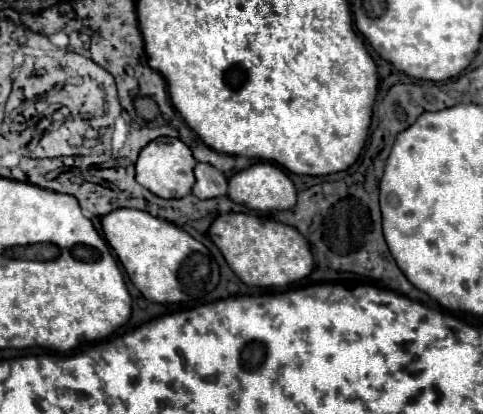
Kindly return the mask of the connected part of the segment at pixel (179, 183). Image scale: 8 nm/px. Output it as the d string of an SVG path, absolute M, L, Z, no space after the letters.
M157 138L149 142L137 158L137 182L151 190L159 198L183 198L191 192L193 188L193 168L195 168L195 158L189 150L187 144L183 144L179 138Z

